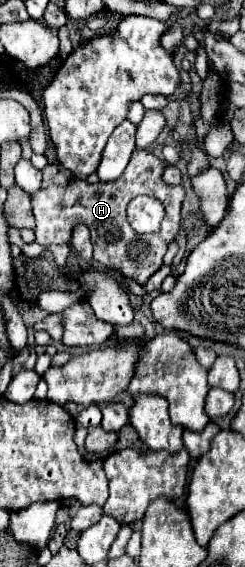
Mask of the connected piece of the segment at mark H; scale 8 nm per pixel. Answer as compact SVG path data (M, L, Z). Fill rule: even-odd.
M134 151L124 173L110 183L90 185L84 179L74 179L66 187L48 185L32 197L32 207L36 215L36 243L48 247L52 243L68 243L72 231L78 223L84 223L90 229L94 243L94 259L106 265L108 269L118 271L124 277L134 279L136 283L146 283L162 265L162 257L168 249L168 243L174 241L180 227L180 205L184 199L184 189L170 187L162 183L164 163L148 151ZM138 195L150 195L164 203L166 219L162 229L156 235L136 235L126 221L126 205Z

